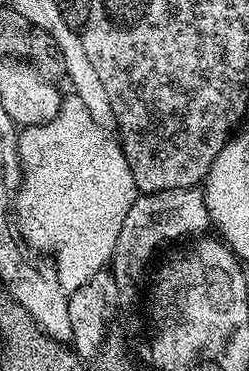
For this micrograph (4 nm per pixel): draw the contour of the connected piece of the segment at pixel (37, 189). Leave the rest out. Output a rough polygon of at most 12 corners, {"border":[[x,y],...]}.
{"border":[[85,102],[19,132],[21,196],[68,294],[108,267],[137,189]]}

